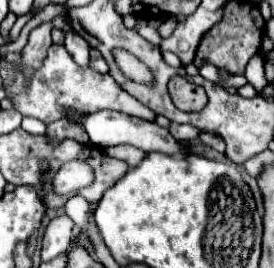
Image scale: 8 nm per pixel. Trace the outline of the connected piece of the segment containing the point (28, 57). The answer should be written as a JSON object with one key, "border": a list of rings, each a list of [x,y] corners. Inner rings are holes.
{"border":[[[50,21],[38,25],[30,33],[30,39],[28,39],[26,47],[20,51],[22,53],[22,63],[26,63],[26,71],[22,71],[26,75],[26,79],[30,79],[30,71],[34,71],[34,67],[40,67],[46,59],[46,51],[52,45],[50,29],[52,29]]]}

